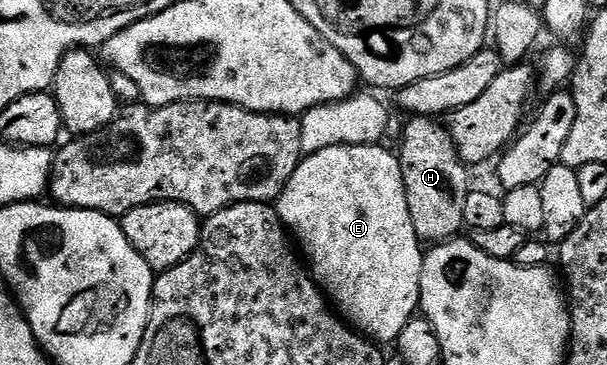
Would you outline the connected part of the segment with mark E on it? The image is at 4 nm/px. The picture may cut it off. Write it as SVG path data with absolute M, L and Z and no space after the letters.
M382 145L333 147L332 149L320 149L320 153L307 155L298 164L296 173L292 173L288 185L276 200L276 208L279 217L282 219L282 224L296 240L314 282L322 288L327 300L333 304L337 314L345 322L349 323L359 335L365 335L367 339L379 345L393 344L400 337L404 325L408 325L410 320L419 314L420 277L422 276L422 260L424 258L423 240L418 238L416 229L412 229L412 213L408 213L408 197L404 193L404 177L400 173L397 154L393 150L385 151L384 148L385 146Z

